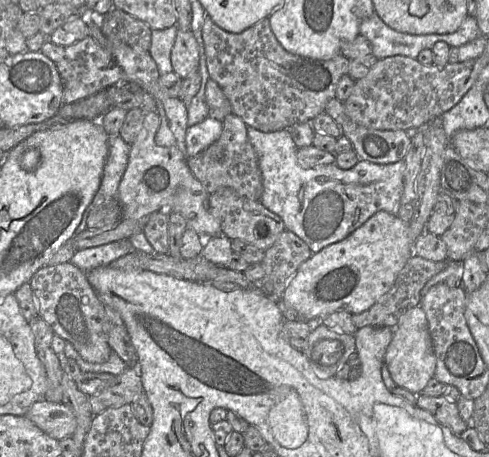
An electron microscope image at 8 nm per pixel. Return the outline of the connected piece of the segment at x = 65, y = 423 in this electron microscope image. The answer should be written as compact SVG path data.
M40 401L30 407L25 417L48 436L60 441L76 430L76 418L64 403Z

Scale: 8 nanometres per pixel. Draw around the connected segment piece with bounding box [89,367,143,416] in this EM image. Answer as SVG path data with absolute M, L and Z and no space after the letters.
M128 367L116 376L114 385L99 394L89 396L91 412L96 416L108 408L132 404L141 393L143 393L143 386L140 374L136 368Z

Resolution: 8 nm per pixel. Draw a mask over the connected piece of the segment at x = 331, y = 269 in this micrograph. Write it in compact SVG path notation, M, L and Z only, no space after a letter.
M378 211L346 238L303 262L287 283L281 301L310 323L336 311L362 313L391 289L413 255L409 223L386 211Z

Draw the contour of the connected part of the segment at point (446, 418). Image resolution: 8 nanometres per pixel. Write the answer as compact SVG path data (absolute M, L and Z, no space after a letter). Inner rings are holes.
M419 394L416 406L431 413L437 421L449 427L456 435L460 435L470 426L461 418L456 402L449 401L443 395L432 397Z

